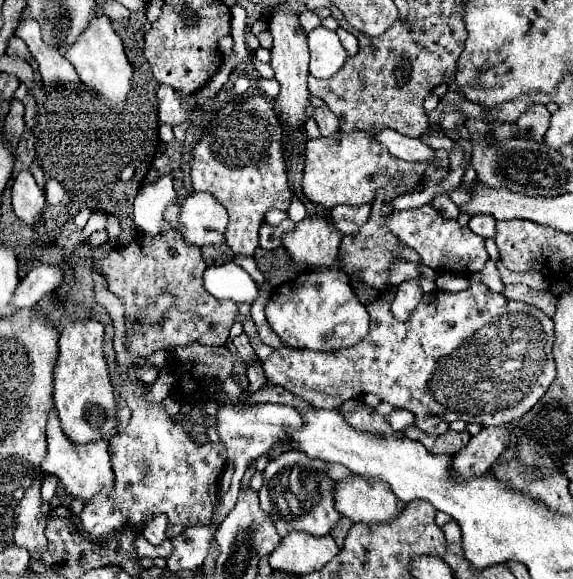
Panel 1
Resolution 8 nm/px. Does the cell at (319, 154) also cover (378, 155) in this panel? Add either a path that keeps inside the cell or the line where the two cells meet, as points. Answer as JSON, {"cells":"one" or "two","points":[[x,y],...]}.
{"cells":"one","points":[[348,168]]}

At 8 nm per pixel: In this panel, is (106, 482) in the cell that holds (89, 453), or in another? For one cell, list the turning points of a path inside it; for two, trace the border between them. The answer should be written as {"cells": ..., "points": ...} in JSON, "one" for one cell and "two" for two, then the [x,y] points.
{"cells":"one","points":[[100,466]]}

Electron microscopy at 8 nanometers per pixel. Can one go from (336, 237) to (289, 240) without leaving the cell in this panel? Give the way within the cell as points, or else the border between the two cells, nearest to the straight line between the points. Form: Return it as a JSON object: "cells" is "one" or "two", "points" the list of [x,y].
{"cells":"one","points":[[316,253],[307,242]]}

